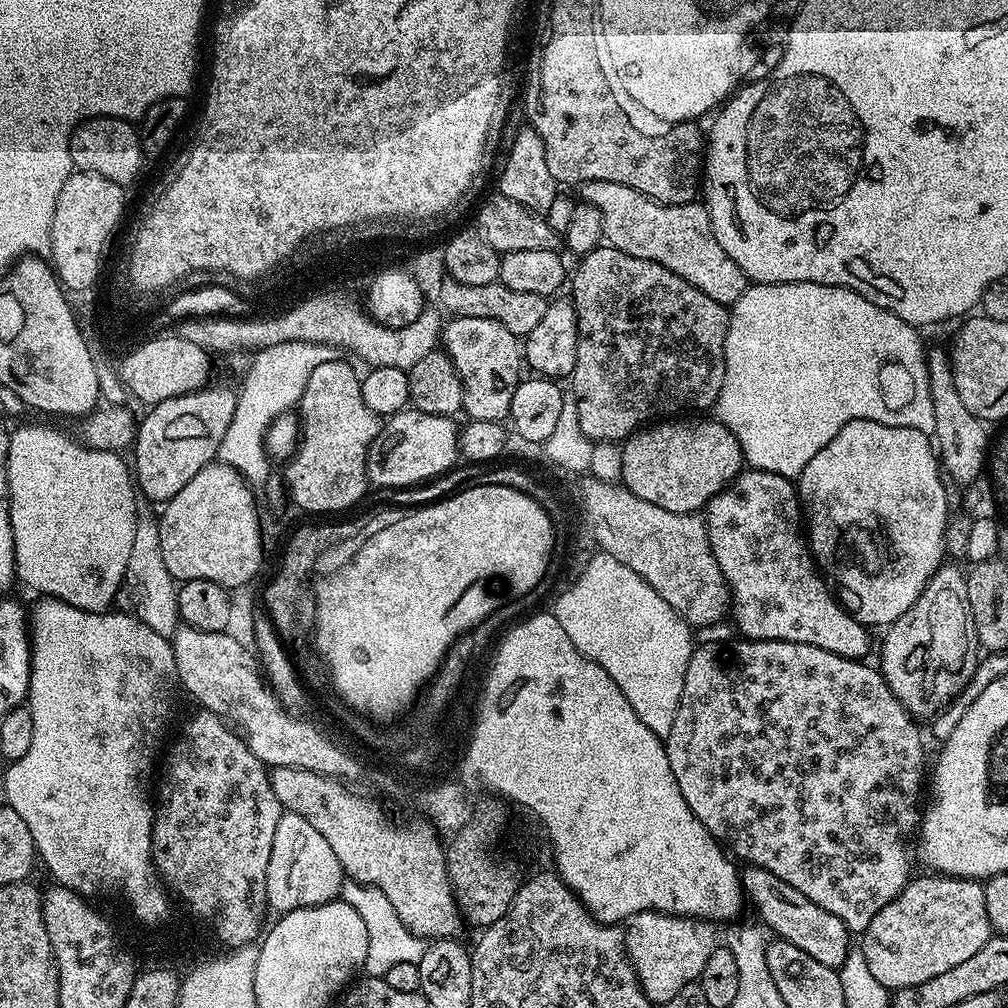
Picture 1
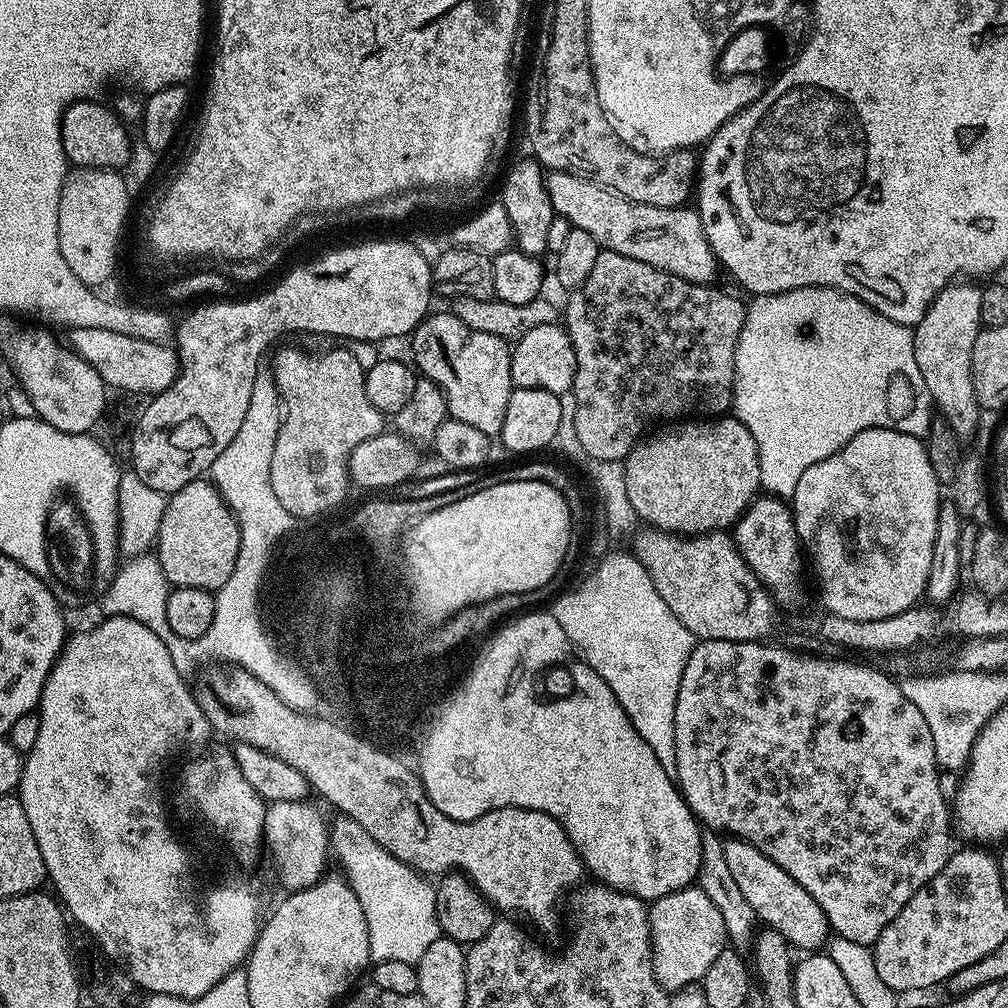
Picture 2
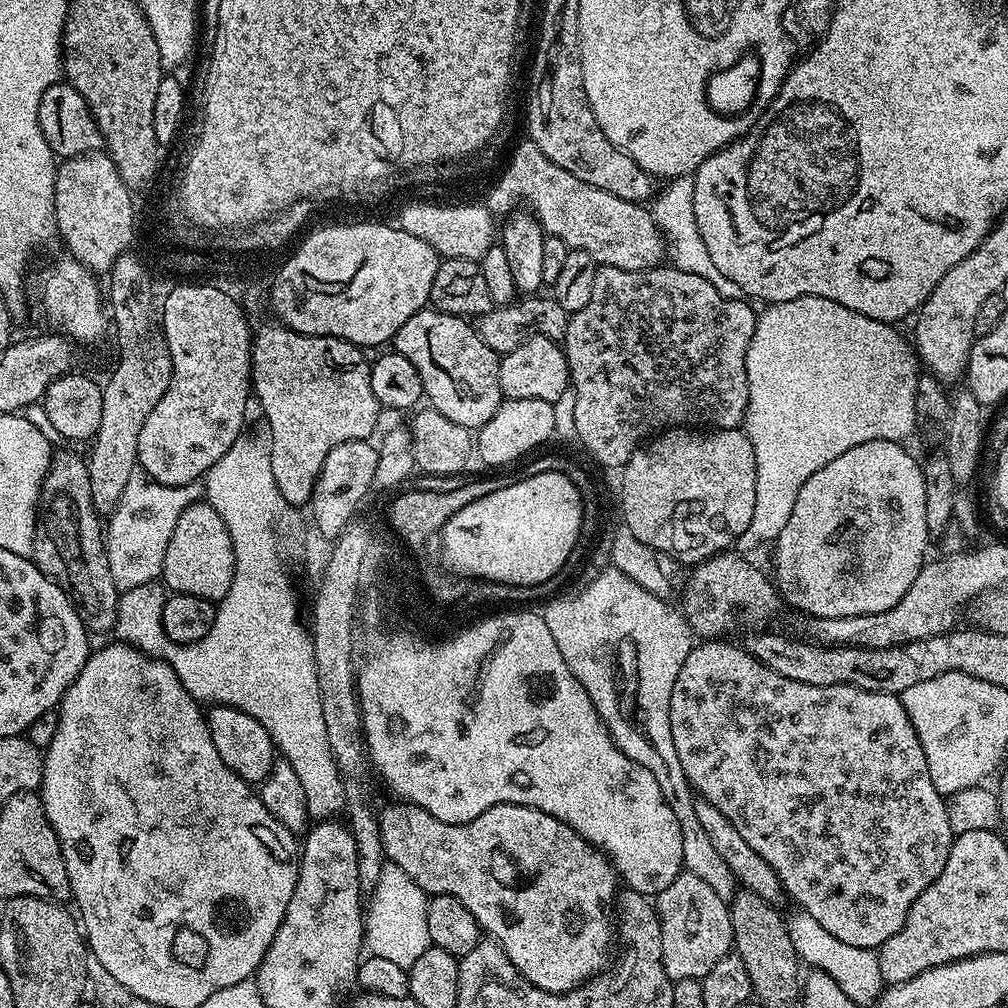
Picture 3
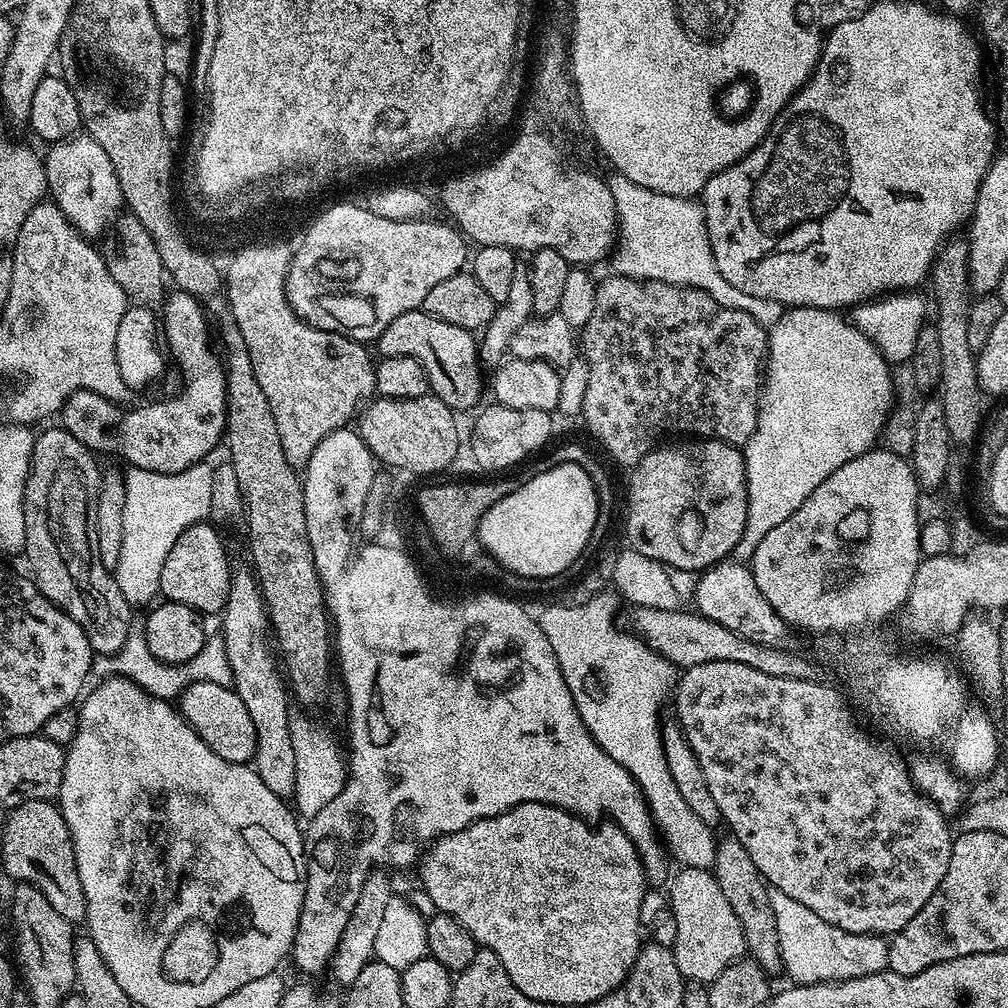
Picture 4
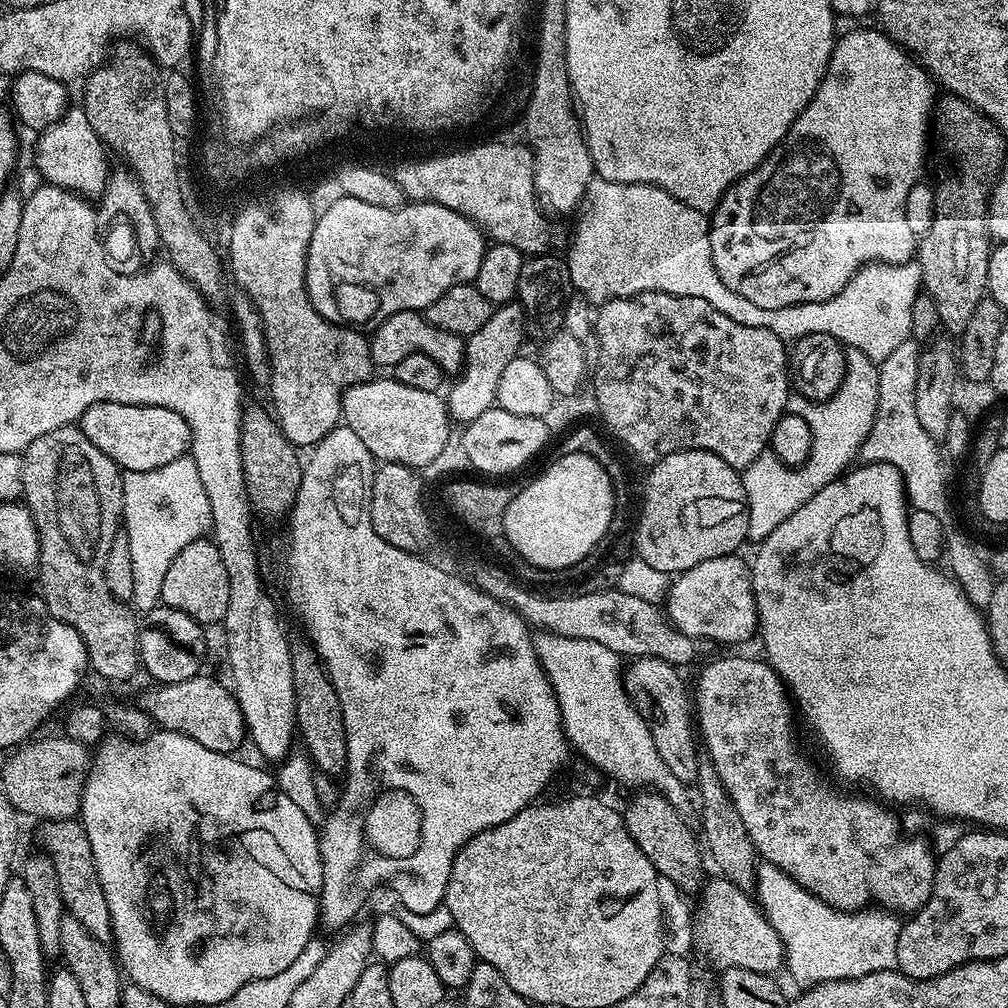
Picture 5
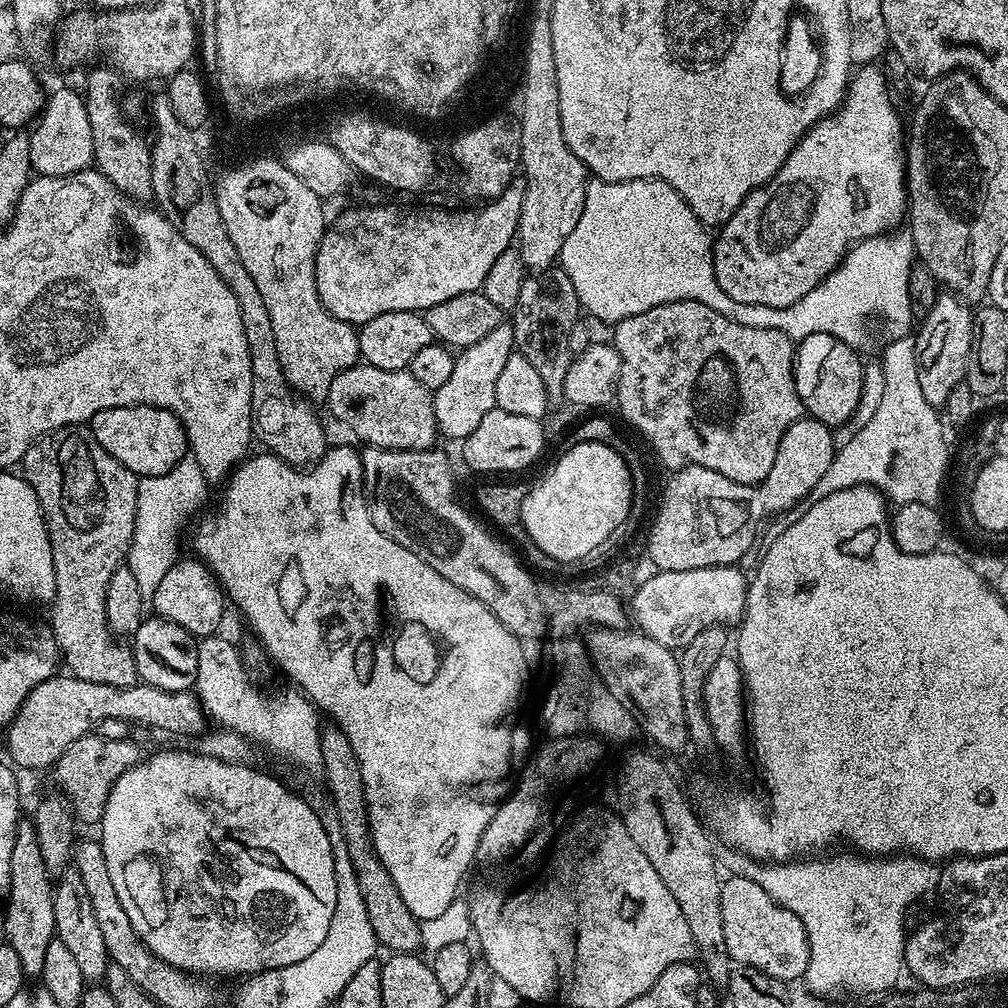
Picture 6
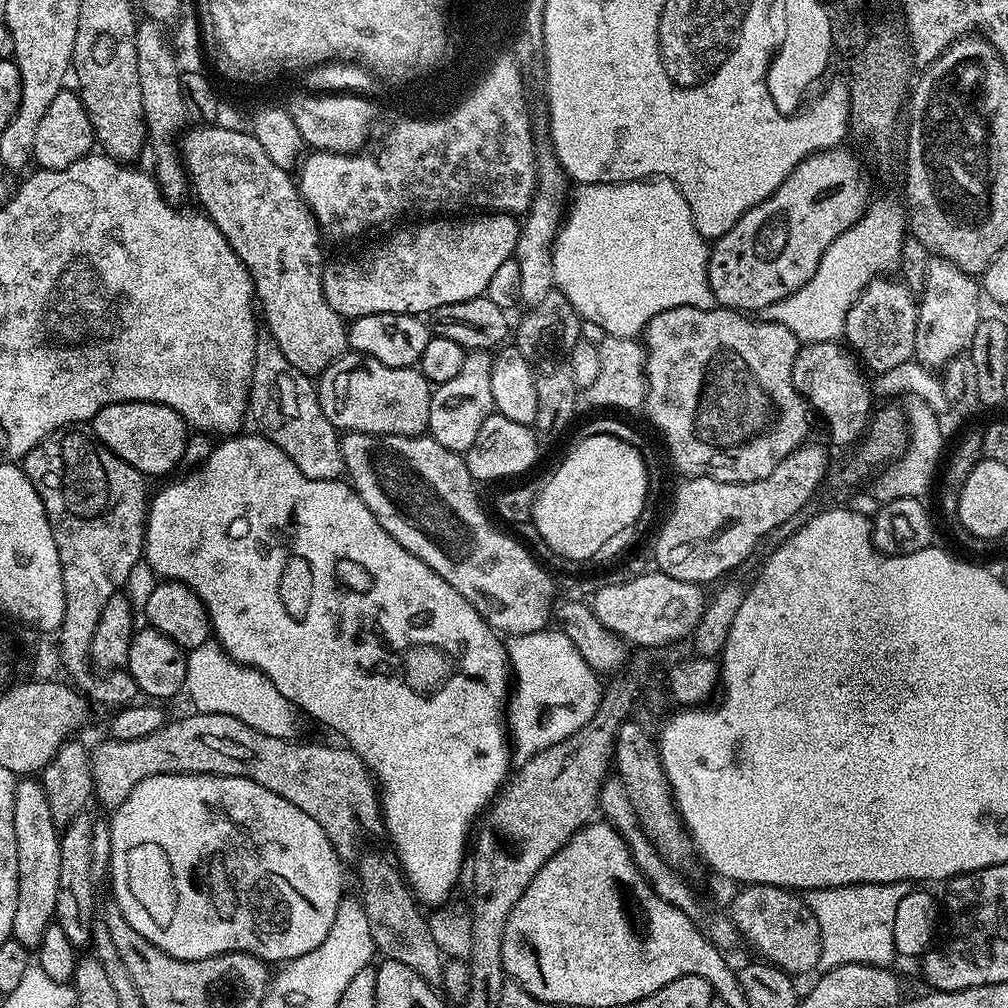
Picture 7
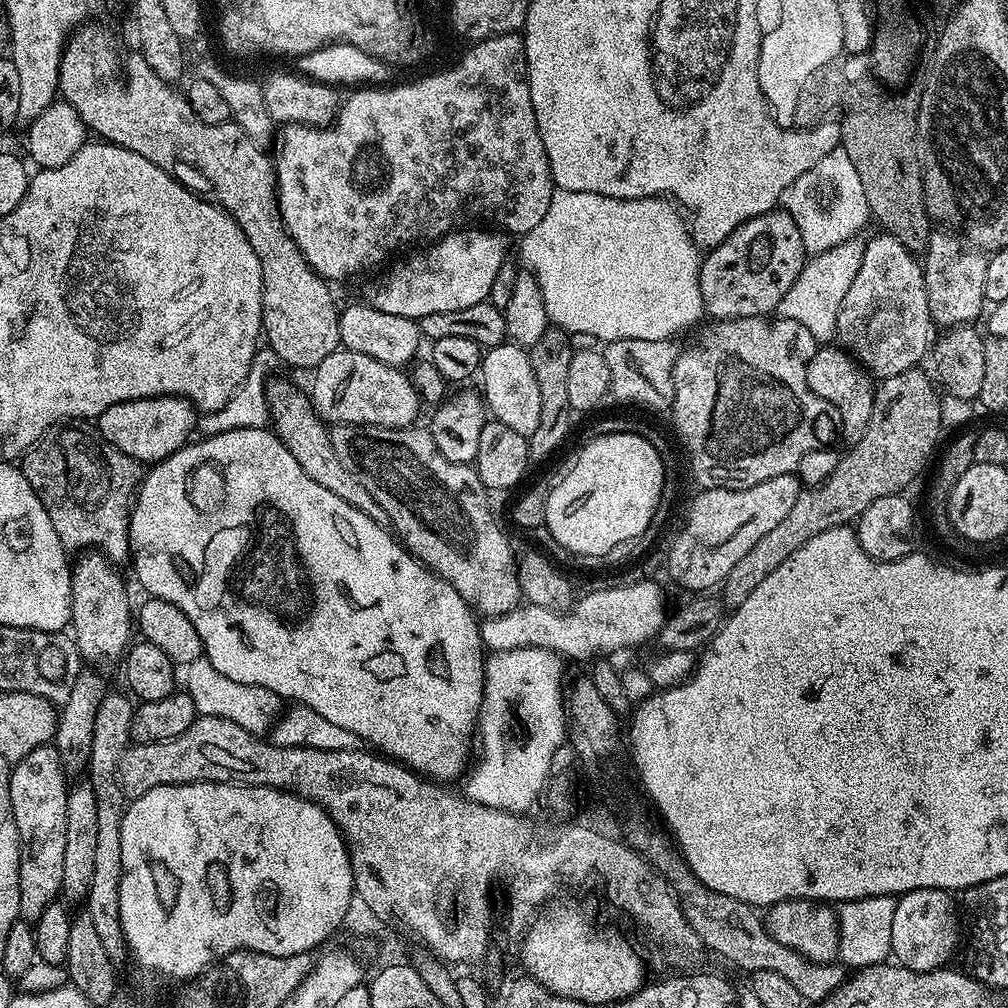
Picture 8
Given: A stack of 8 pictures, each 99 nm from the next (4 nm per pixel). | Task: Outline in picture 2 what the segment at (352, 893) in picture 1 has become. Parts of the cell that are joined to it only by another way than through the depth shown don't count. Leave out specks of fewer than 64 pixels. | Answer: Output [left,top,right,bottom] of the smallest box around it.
[328,814,442,964]

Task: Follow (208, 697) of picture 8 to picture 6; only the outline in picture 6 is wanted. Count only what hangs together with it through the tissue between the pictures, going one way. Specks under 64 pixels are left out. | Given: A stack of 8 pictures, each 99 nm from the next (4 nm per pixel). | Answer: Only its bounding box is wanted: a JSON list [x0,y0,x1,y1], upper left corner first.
[194,634,322,768]

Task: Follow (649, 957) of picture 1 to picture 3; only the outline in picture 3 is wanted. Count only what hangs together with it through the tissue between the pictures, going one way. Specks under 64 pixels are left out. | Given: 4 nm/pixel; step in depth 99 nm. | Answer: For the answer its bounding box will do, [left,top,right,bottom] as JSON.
[655,871,732,982]

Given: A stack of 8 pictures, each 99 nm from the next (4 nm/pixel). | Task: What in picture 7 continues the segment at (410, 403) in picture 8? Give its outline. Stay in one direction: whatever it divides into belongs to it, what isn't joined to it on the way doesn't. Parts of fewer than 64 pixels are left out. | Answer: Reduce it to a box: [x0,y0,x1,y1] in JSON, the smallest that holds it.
[318,351,433,436]

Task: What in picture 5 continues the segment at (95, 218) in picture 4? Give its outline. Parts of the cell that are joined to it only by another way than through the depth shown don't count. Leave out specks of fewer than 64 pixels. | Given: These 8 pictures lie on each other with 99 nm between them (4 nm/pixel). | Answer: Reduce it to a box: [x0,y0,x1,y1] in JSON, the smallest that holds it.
[34,107,110,198]

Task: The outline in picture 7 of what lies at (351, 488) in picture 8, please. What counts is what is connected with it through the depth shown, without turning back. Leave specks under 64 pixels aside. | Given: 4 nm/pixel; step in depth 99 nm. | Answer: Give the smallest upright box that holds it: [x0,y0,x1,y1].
[248,330,345,480]

